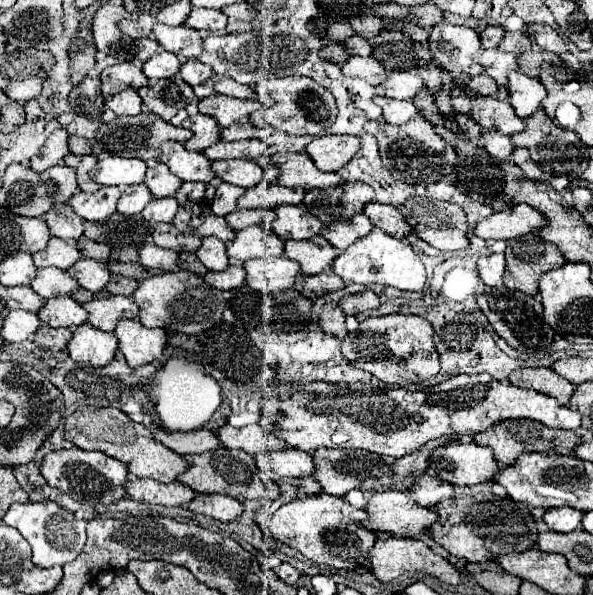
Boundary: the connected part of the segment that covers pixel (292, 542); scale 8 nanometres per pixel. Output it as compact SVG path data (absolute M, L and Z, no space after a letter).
M321 493L307 499L291 501L279 507L275 513L265 513L263 509L257 515L257 523L267 537L273 537L297 549L309 561L351 571L367 563L369 551L377 541L375 531L361 525L363 521L367 521L367 517L369 515L363 509L351 507L345 499Z

